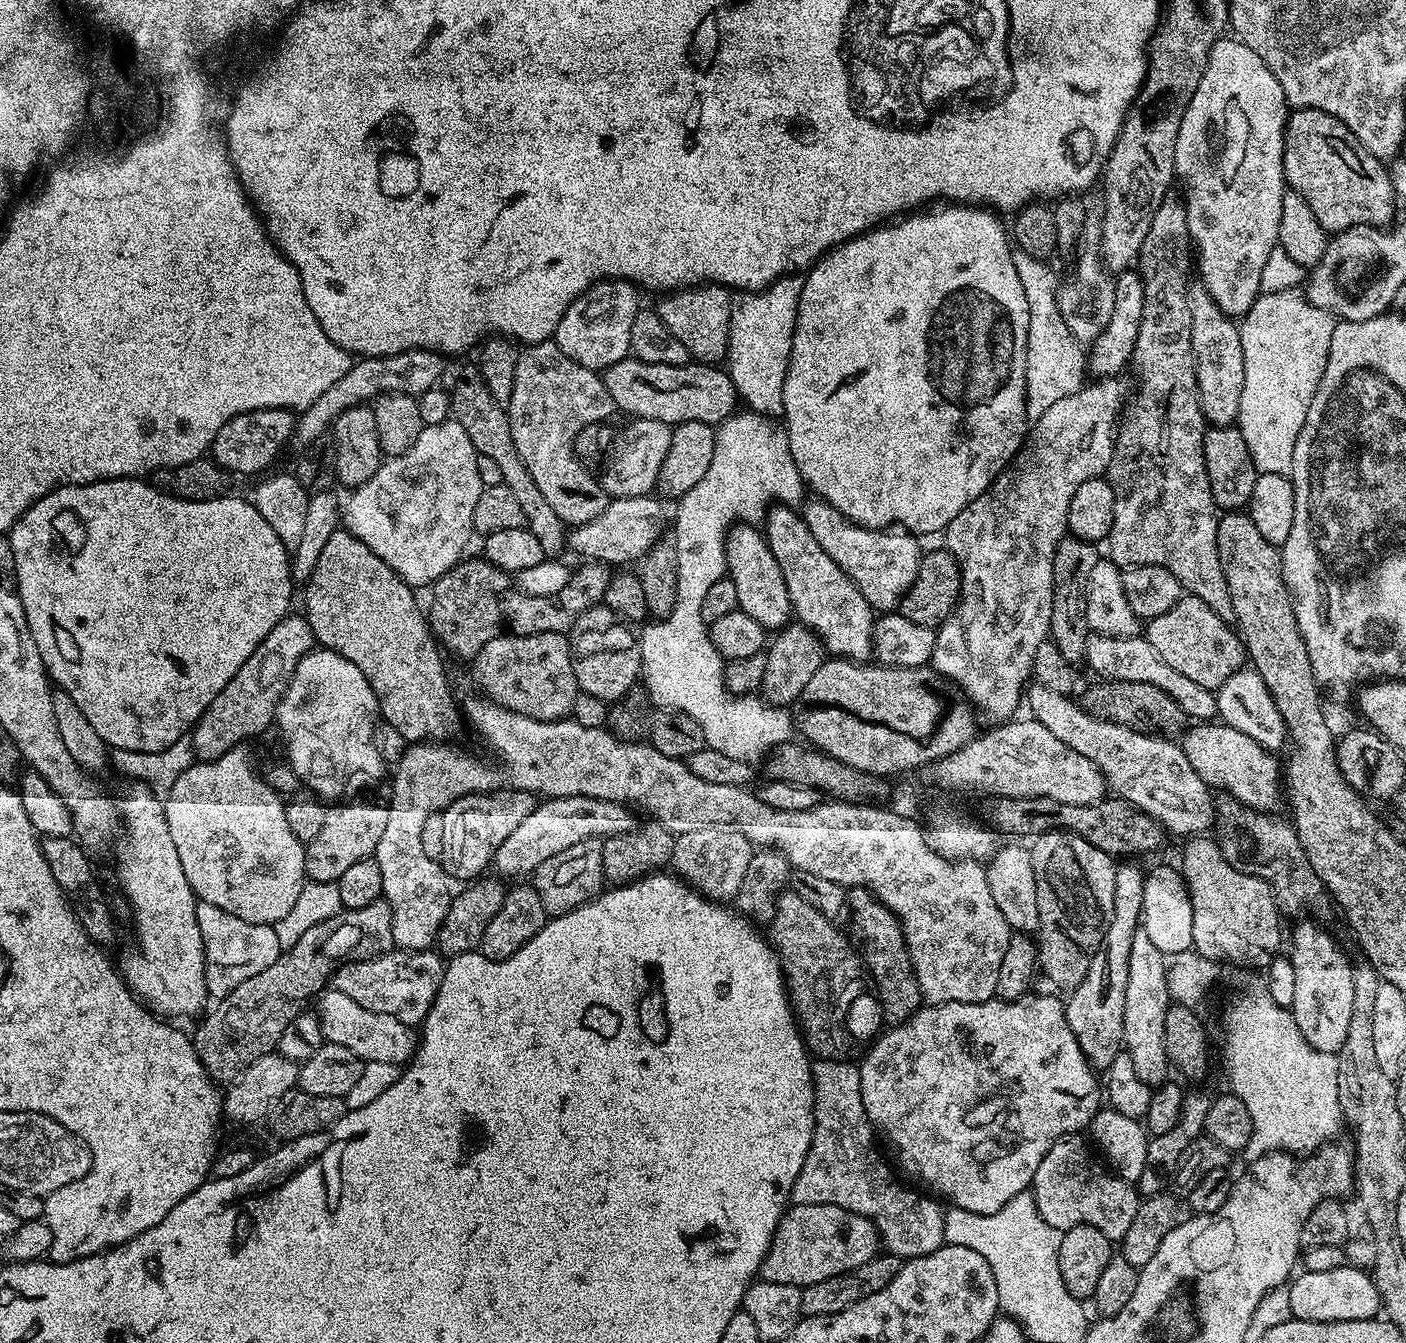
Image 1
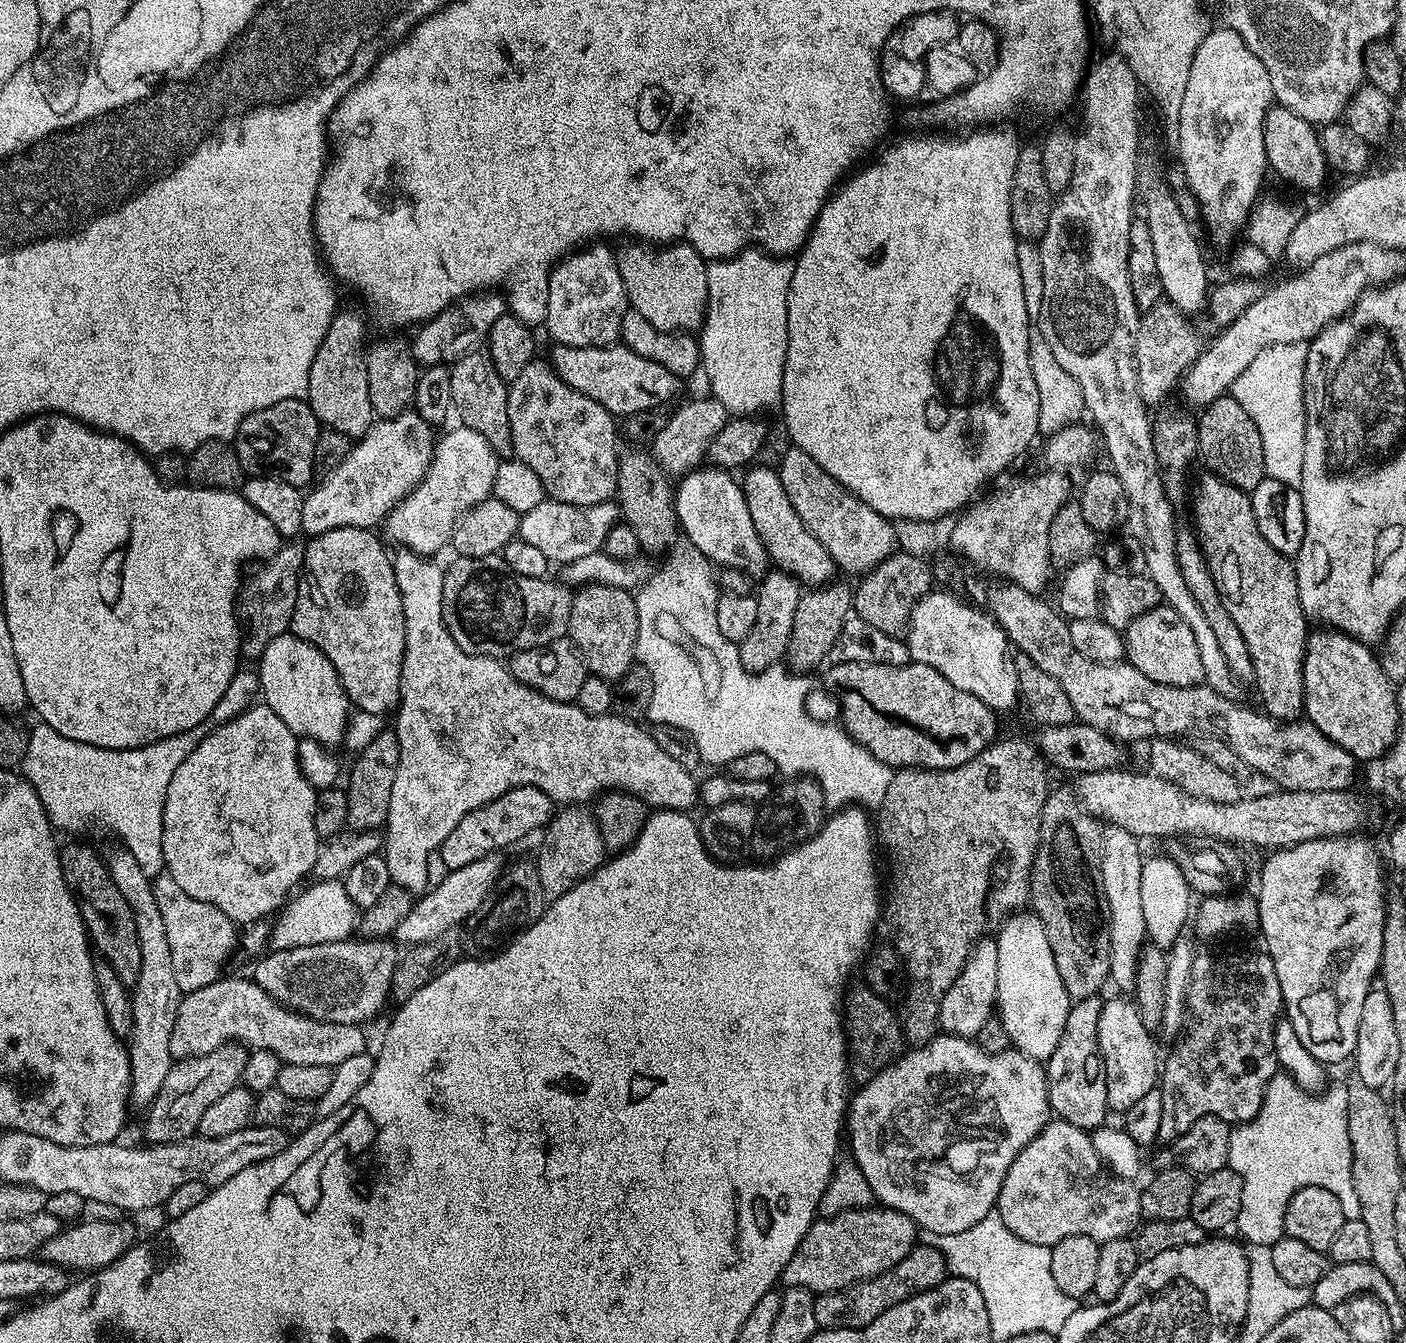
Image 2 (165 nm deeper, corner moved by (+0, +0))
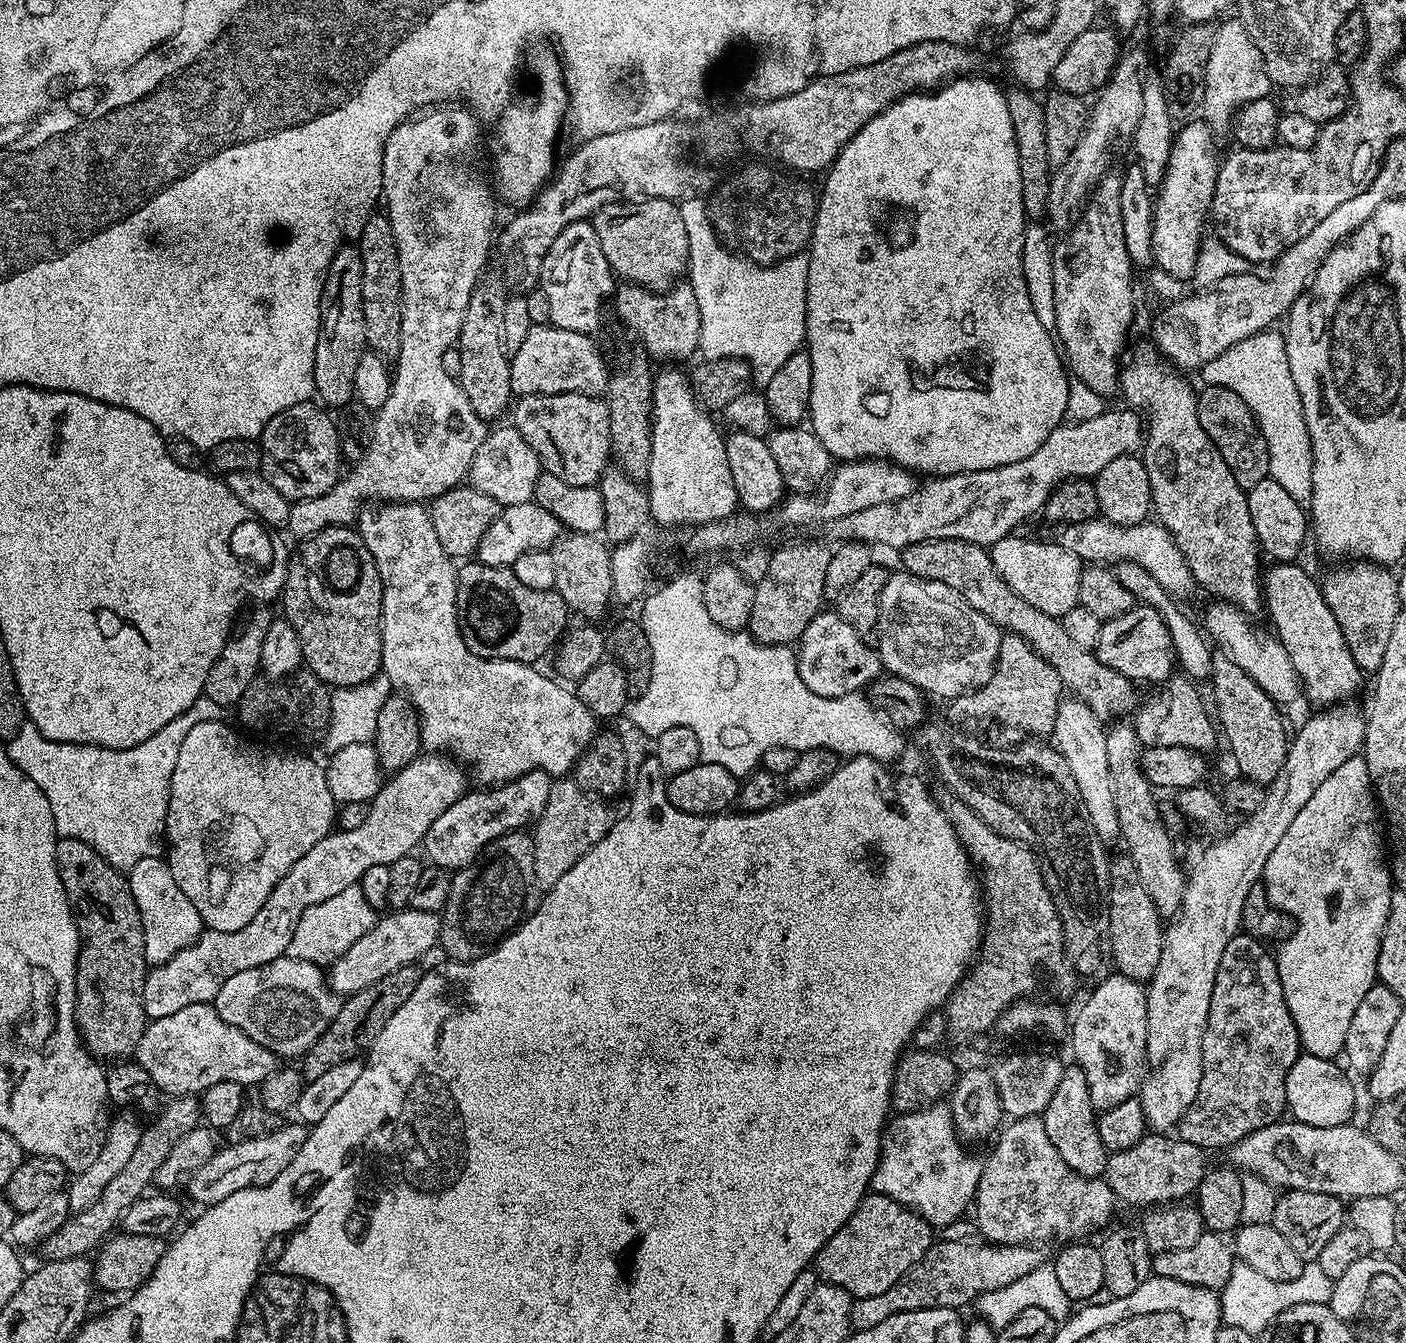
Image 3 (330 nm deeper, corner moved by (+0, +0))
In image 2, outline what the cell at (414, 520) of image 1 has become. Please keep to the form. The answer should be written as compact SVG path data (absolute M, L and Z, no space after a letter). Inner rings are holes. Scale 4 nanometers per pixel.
M449 427L449 432L437 439L432 461L422 482L418 482L411 494L389 510L388 519L382 524L383 530L388 531L389 541L392 539L400 544L396 546L417 552L420 556L432 558L437 555L435 552L449 547L452 531L462 513L492 496L494 474L501 464L490 442L486 442L478 430L455 427Z

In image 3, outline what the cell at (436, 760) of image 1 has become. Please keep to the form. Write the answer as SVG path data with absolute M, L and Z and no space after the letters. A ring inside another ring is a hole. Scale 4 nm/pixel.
M384 502L379 506L368 506L361 511L358 517L358 531L366 550L374 558L378 566L378 574L382 578L384 593L382 594L382 614L380 615L380 633L382 634L382 662L380 667L383 675L390 678L393 689L399 690L407 696L408 701L420 714L420 743L429 753L451 754L457 761L463 762L470 769L471 775L481 781L484 786L495 786L505 784L507 780L521 776L526 772L532 772L540 768L546 775L553 778L564 778L575 769L580 760L580 755L591 746L592 741L598 735L598 717L594 715L584 703L576 697L571 687L565 686L559 679L551 675L543 676L539 667L513 660L495 660L494 658L482 658L474 654L462 642L462 634L456 617L456 569L453 557L442 550L442 542L438 542L438 534L434 534L434 526L429 509L420 502Z

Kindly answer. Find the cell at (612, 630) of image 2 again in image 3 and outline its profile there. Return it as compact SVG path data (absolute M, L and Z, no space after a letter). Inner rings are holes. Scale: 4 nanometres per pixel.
M569 531L550 549L554 558L554 591L567 602L569 609L580 618L596 618L607 610L612 599L612 553L599 535Z

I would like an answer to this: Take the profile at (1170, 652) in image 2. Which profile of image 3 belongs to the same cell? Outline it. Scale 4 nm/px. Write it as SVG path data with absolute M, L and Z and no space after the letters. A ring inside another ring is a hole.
M1133 606L1129 612L1118 618L1103 621L1098 630L1098 642L1094 651L1096 660L1102 662L1102 666L1118 670L1118 674L1133 682L1167 681L1178 664L1174 642L1164 621L1163 611L1159 607L1156 609Z

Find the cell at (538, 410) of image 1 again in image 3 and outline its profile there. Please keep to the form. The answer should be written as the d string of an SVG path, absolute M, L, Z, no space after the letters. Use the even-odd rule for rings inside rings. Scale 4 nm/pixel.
M577 392L566 394L550 394L549 396L521 396L511 409L511 423L526 438L530 450L538 454L540 467L545 472L554 474L554 478L562 478L570 486L596 486L600 476L610 466L612 456L610 418L603 399L595 396L583 396Z

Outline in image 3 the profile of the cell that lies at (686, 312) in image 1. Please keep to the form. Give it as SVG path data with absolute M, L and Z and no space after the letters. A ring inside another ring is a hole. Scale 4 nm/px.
M662 198L622 200L602 206L602 210L591 217L590 222L598 234L602 254L606 254L606 262L610 262L613 273L621 281L629 284L640 284L652 292L662 293L675 286L685 275L690 242L686 239L686 226L682 222L679 203Z

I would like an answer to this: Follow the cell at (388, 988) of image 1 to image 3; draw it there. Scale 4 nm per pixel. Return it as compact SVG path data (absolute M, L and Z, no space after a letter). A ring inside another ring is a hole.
M285 954L274 962L266 962L266 966L254 966L254 970L234 974L234 978L228 979L222 990L218 990L214 1007L227 1024L240 1028L277 1057L300 1058L334 1021L341 1003L341 997L332 991L321 965Z

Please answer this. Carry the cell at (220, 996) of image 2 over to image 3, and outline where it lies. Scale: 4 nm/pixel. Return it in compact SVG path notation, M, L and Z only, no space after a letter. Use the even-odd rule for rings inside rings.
M212 1004L182 1006L182 1010L166 1014L166 1018L145 1023L134 1060L150 1074L157 1089L169 1092L172 1098L202 1094L214 1082L259 1086L278 1067L276 1053L254 1042L240 1028L227 1024Z

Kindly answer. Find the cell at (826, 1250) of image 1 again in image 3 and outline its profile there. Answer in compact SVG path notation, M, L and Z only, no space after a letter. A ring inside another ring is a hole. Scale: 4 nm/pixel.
M880 1192L865 1195L860 1205L850 1214L850 1218L827 1240L818 1250L814 1261L814 1271L825 1284L833 1284L849 1292L855 1299L871 1298L874 1294L883 1294L890 1290L898 1278L906 1275L913 1266L926 1254L926 1250L934 1243L934 1229L917 1212L894 1202L894 1198L884 1196Z

